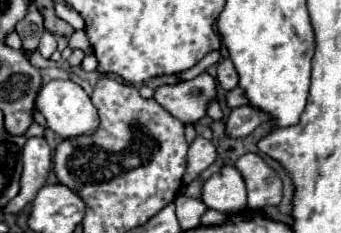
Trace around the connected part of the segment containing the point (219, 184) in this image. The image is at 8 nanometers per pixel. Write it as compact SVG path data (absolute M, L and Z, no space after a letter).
M232 165L214 173L202 189L202 201L220 213L242 211L246 207L246 187L240 171Z

